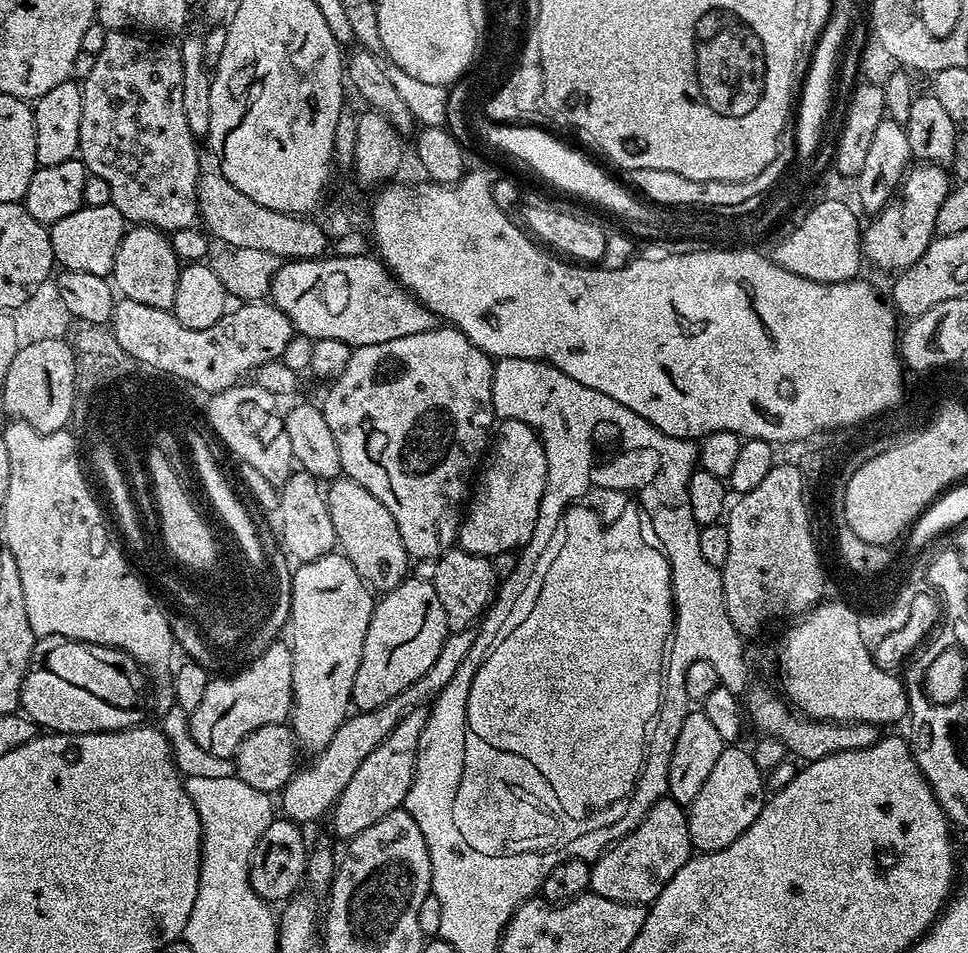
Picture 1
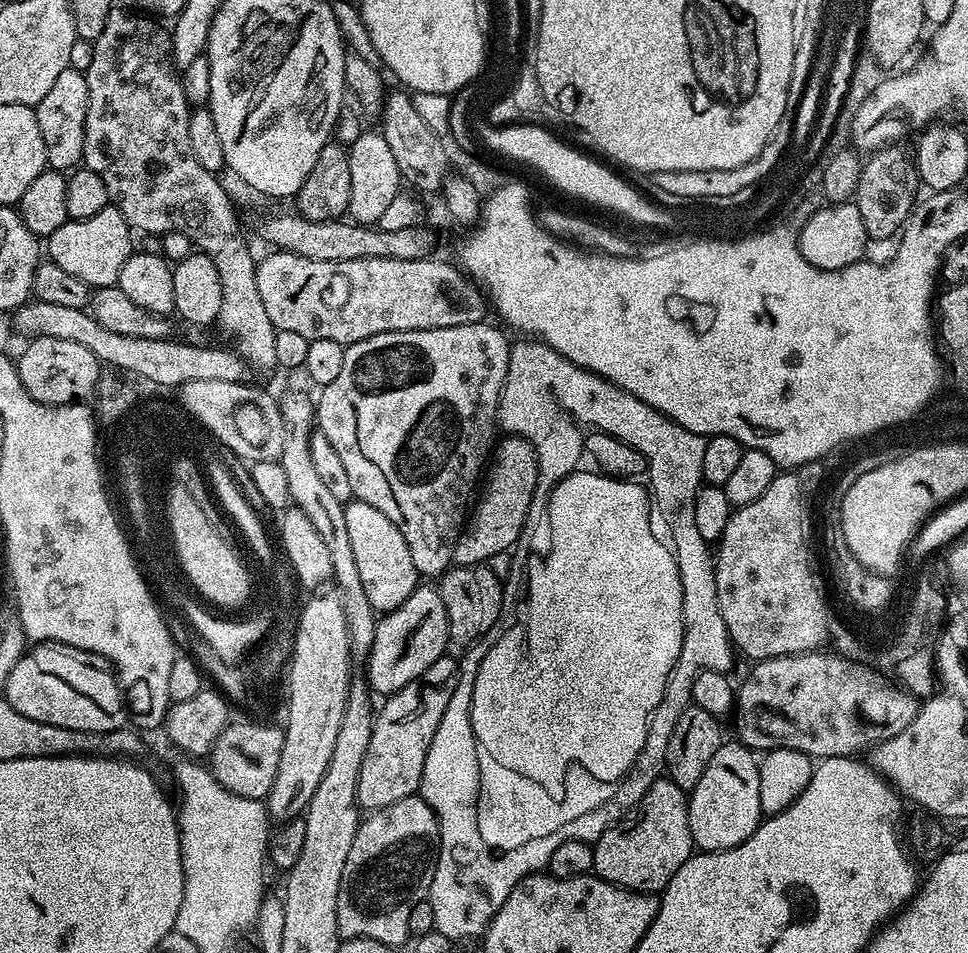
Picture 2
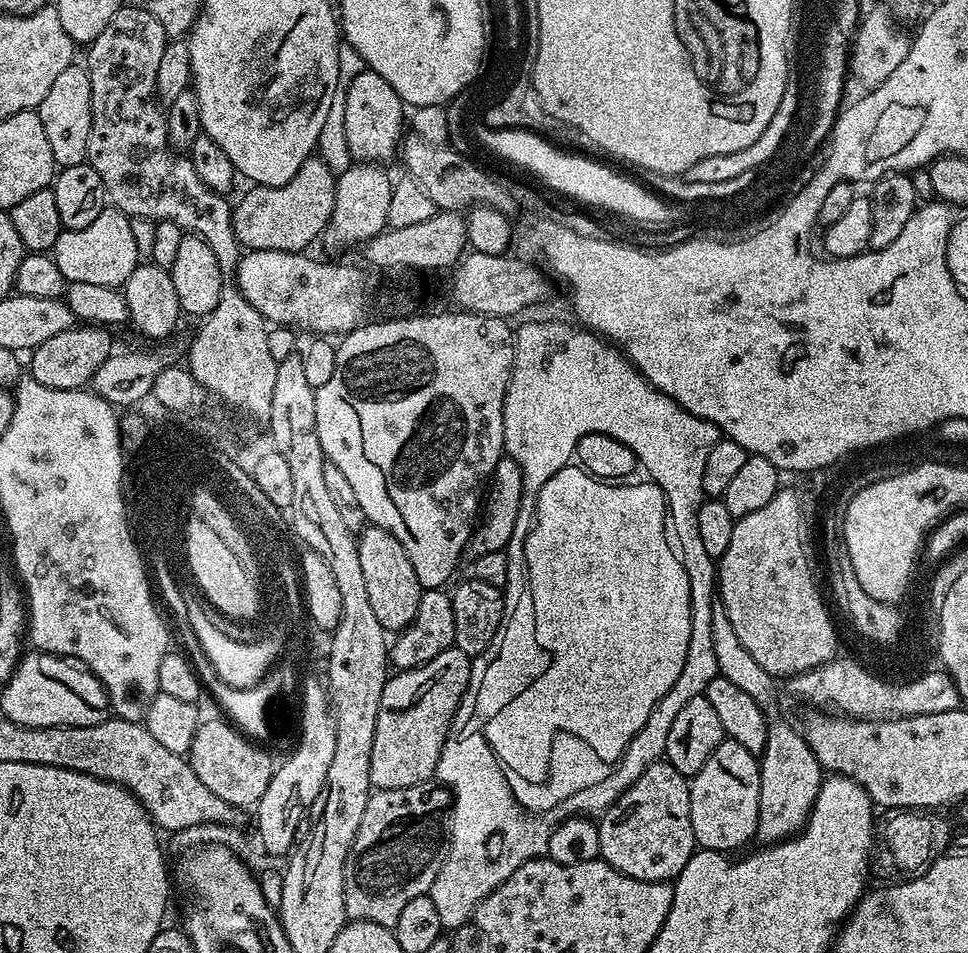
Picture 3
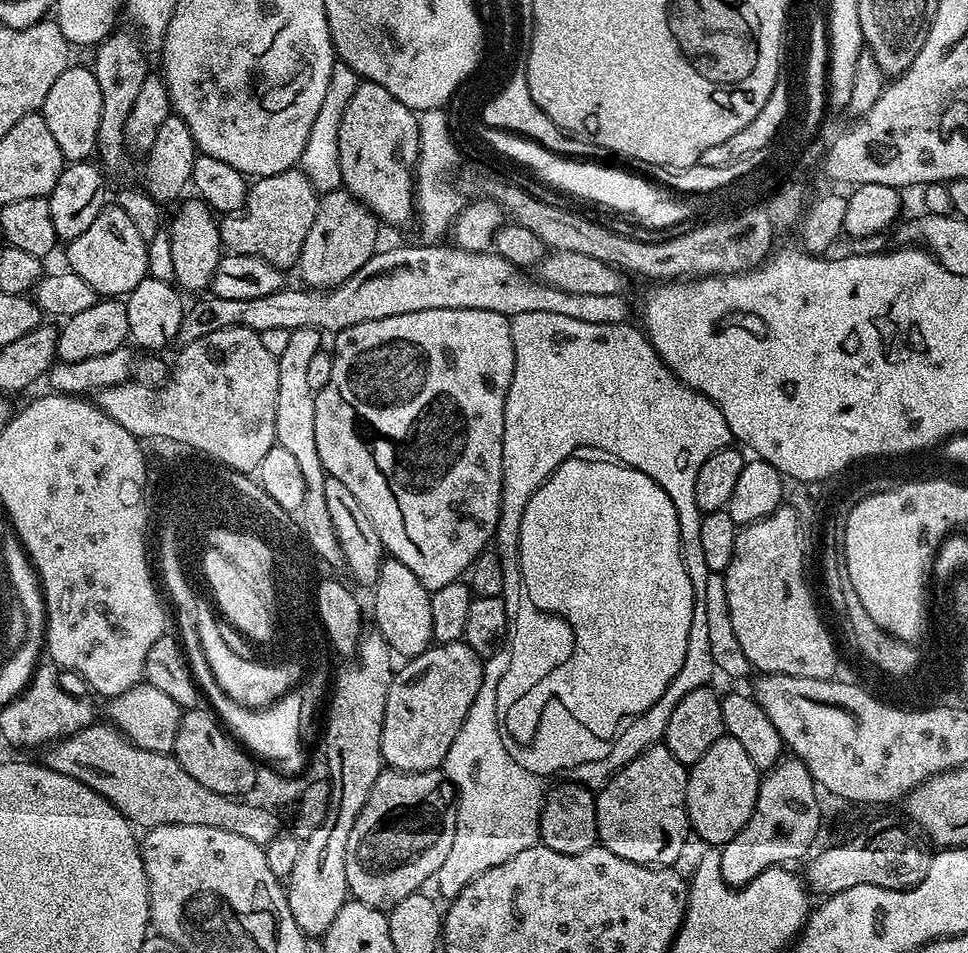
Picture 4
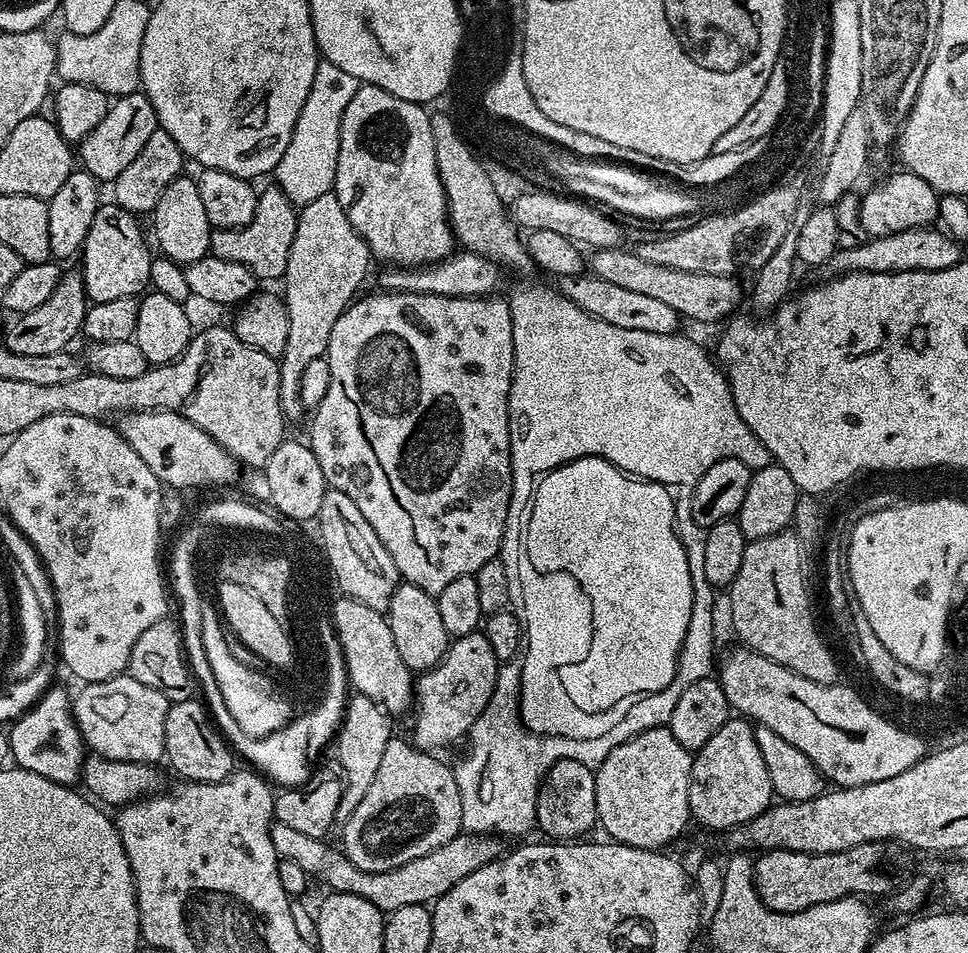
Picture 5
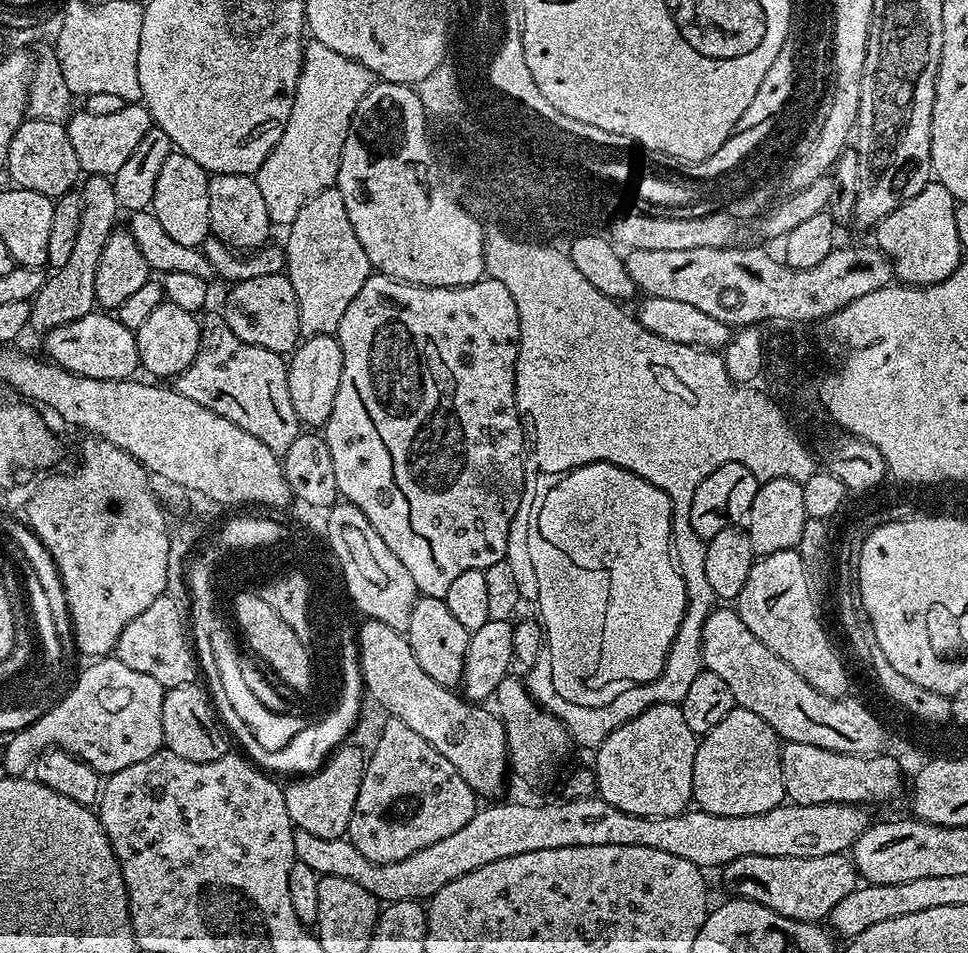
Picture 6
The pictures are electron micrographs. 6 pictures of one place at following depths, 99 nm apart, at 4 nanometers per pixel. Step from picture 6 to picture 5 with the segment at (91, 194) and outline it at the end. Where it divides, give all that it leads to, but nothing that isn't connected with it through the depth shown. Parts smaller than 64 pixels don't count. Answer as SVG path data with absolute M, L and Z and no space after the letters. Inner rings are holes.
M65 271L60 277L58 286L42 302L36 310L21 312L16 320L2 336L2 343L14 354L54 354L63 352L69 347L68 343L77 335L81 335L84 327L84 315L88 313L89 301L84 295L84 277L79 271Z

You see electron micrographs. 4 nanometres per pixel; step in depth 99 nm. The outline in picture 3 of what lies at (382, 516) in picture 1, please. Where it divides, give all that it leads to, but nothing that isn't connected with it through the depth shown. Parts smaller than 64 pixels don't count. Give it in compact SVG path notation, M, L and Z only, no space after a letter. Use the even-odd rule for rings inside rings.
M365 527L356 541L358 559L362 561L362 575L366 581L366 591L370 597L370 606L382 622L385 632L399 634L408 627L408 623L418 614L418 602L422 591L418 582L418 574L414 574L414 566L410 566L410 558L406 558L406 550L402 550L402 542L381 528Z

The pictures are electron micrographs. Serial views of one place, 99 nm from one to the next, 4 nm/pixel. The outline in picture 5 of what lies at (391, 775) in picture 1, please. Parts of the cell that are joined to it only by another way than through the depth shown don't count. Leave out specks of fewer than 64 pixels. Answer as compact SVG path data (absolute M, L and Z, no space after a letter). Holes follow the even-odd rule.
M477 630L465 636L455 637L444 651L444 657L434 667L415 677L411 743L425 750L440 750L436 748L444 748L454 740L463 741L472 731L476 719L486 710L492 691L495 690L496 676L500 672L500 667L494 654L494 646L490 646L483 631Z

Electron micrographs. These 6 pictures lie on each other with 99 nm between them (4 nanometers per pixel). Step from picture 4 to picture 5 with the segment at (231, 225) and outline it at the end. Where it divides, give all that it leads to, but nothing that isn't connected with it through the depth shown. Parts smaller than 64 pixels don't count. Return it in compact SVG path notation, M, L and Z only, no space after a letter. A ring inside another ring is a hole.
M269 186L256 197L254 218L242 228L215 228L211 232L211 255L224 261L242 262L259 281L283 279L294 230L297 229L297 209L281 188Z

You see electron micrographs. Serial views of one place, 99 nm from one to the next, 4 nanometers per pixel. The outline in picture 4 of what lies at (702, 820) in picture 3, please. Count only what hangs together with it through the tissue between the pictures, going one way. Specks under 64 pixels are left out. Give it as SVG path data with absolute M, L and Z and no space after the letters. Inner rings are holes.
M732 736L720 737L698 762L691 765L686 786L686 806L691 831L696 832L708 846L722 846L746 826L754 810L756 795L760 789L761 773L750 762L746 749Z

